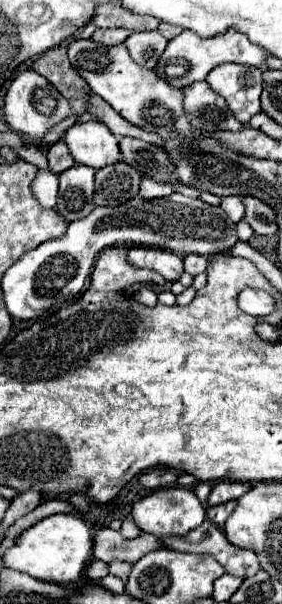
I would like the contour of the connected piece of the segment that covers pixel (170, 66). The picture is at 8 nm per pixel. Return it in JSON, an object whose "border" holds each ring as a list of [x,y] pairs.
{"border":[[[232,28],[226,34],[214,36],[214,38],[200,38],[192,30],[184,30],[182,34],[178,34],[168,42],[154,72],[162,80],[168,80],[168,84],[172,84],[174,88],[184,88],[186,84],[192,84],[196,80],[206,80],[208,72],[224,62],[238,62],[238,64],[258,66],[266,70],[266,52],[260,46],[252,44],[244,34],[234,32]]]}

